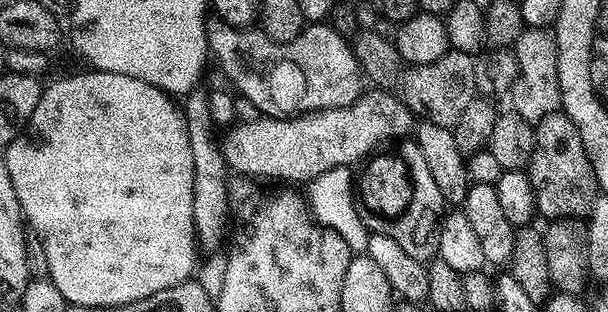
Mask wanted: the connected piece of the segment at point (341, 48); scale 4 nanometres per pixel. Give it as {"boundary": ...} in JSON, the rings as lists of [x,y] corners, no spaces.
{"boundary":[[[215,20],[207,27],[206,45],[215,53],[223,74],[236,86],[238,93],[256,105],[260,115],[269,118],[294,118],[315,110],[332,110],[352,106],[364,93],[365,78],[352,50],[352,43],[343,39],[328,24],[308,24],[292,42],[275,42],[258,28],[240,28]]]}

